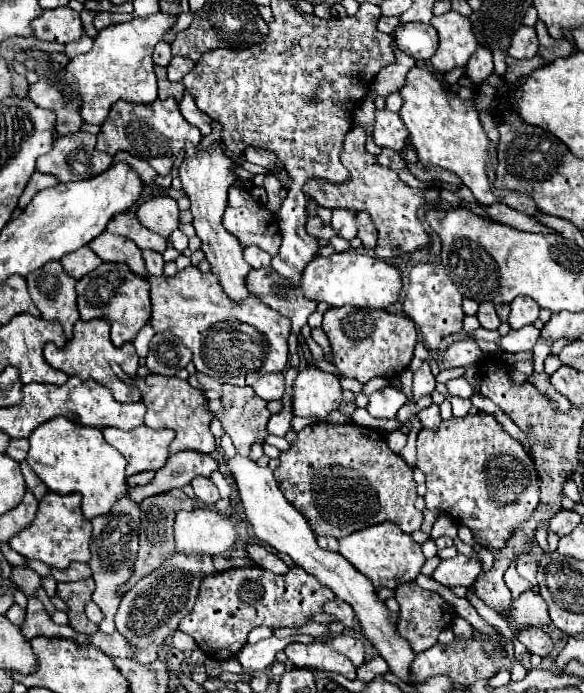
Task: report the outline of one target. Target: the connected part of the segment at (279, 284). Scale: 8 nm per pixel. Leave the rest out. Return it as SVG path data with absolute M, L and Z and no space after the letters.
M260 267L252 269L246 277L246 287L254 297L262 303L280 311L284 317L292 321L292 335L288 338L290 353L290 367L298 367L300 363L298 347L298 331L306 325L310 313L316 311L316 301L306 299L300 285L294 285L278 275L274 267Z

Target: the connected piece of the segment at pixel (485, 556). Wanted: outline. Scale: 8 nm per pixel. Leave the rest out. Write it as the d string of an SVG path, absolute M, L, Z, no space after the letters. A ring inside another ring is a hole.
M475 543L473 549L479 555L480 561L482 563L482 571L486 572L492 568L494 564L494 556L489 549L482 547L480 544Z

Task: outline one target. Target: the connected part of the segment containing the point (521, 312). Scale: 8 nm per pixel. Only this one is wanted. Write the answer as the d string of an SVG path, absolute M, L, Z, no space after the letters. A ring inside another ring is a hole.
M516 297L512 303L510 303L512 311L510 311L510 327L512 329L520 329L524 325L530 325L538 319L538 313L540 313L540 305L530 299L530 297Z

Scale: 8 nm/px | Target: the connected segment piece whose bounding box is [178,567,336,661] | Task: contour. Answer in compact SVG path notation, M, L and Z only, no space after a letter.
M232 567L228 571L214 573L214 577L206 575L202 579L196 605L194 605L192 613L188 617L184 617L184 621L180 623L178 629L188 633L208 657L224 661L224 659L234 657L246 645L248 633L254 627L258 627L258 625L266 625L272 629L276 629L276 627L296 627L296 629L304 627L314 613L322 613L322 607L328 599L336 599L334 593L328 587L320 585L316 581L316 577L308 575L300 567L290 567L290 571L284 575L274 575L260 567Z

